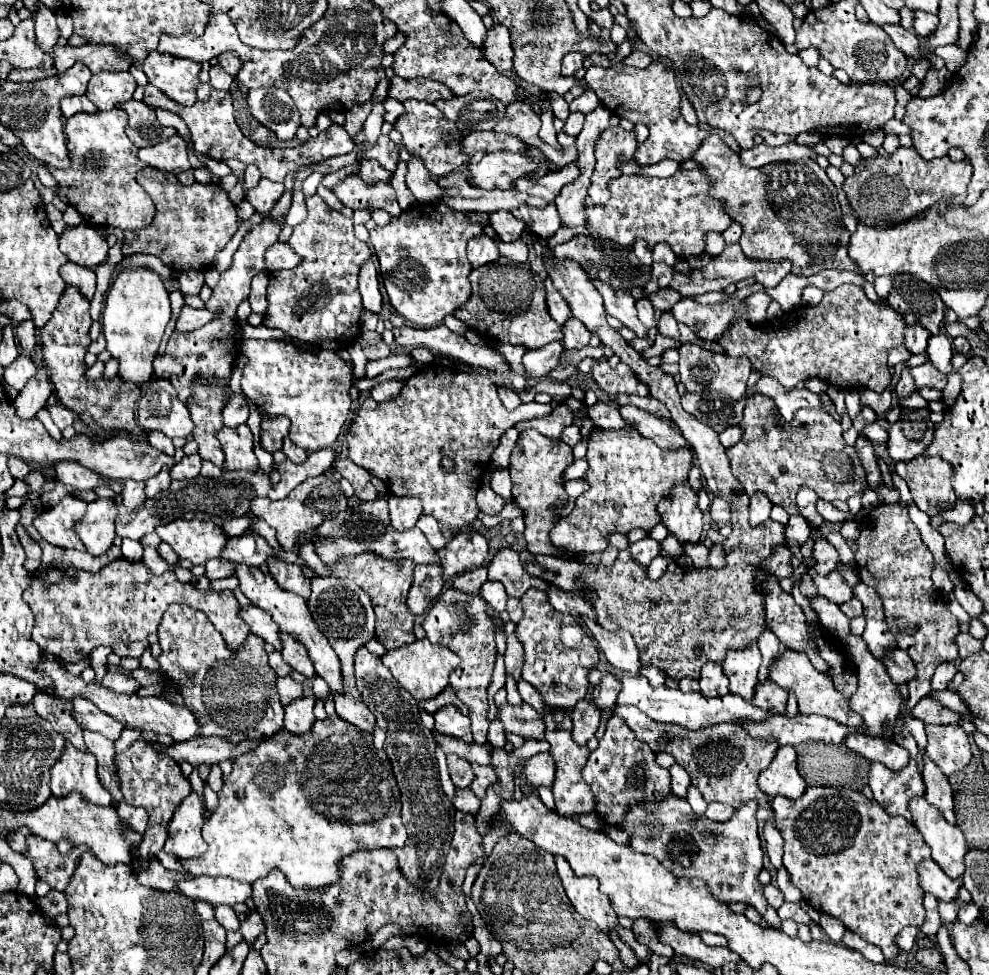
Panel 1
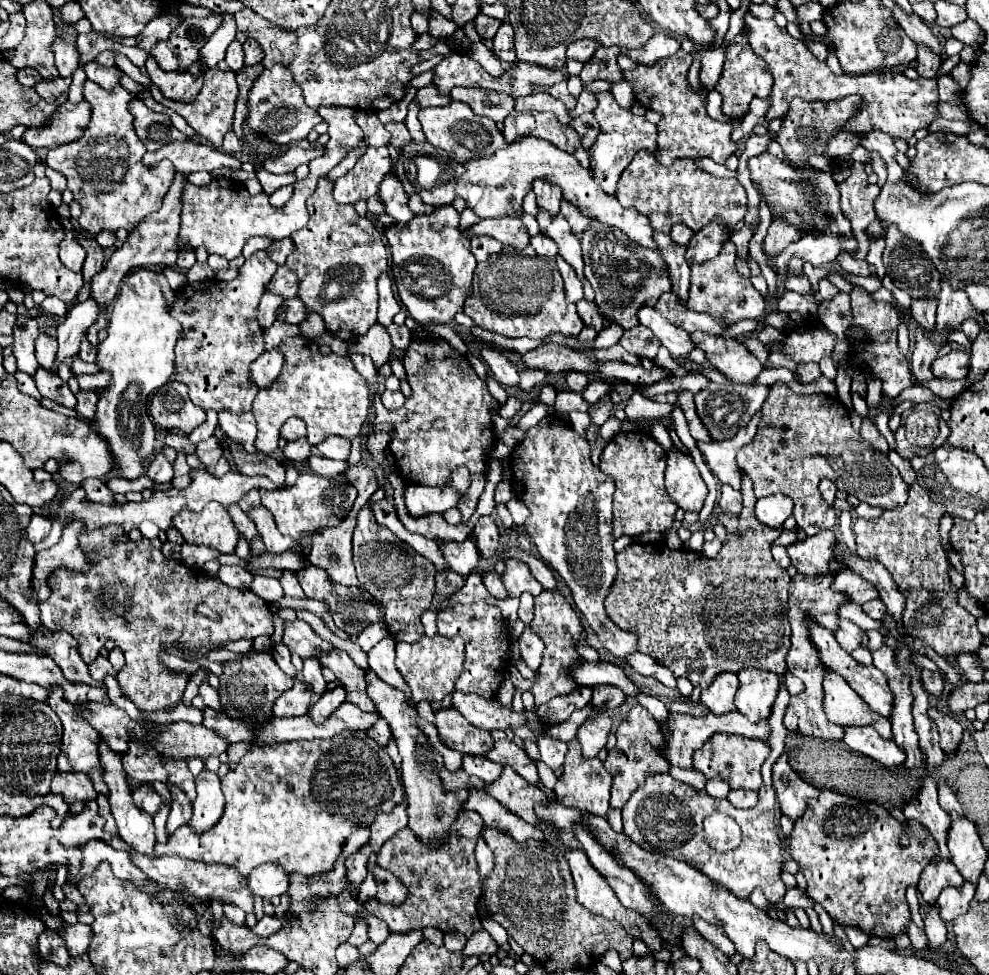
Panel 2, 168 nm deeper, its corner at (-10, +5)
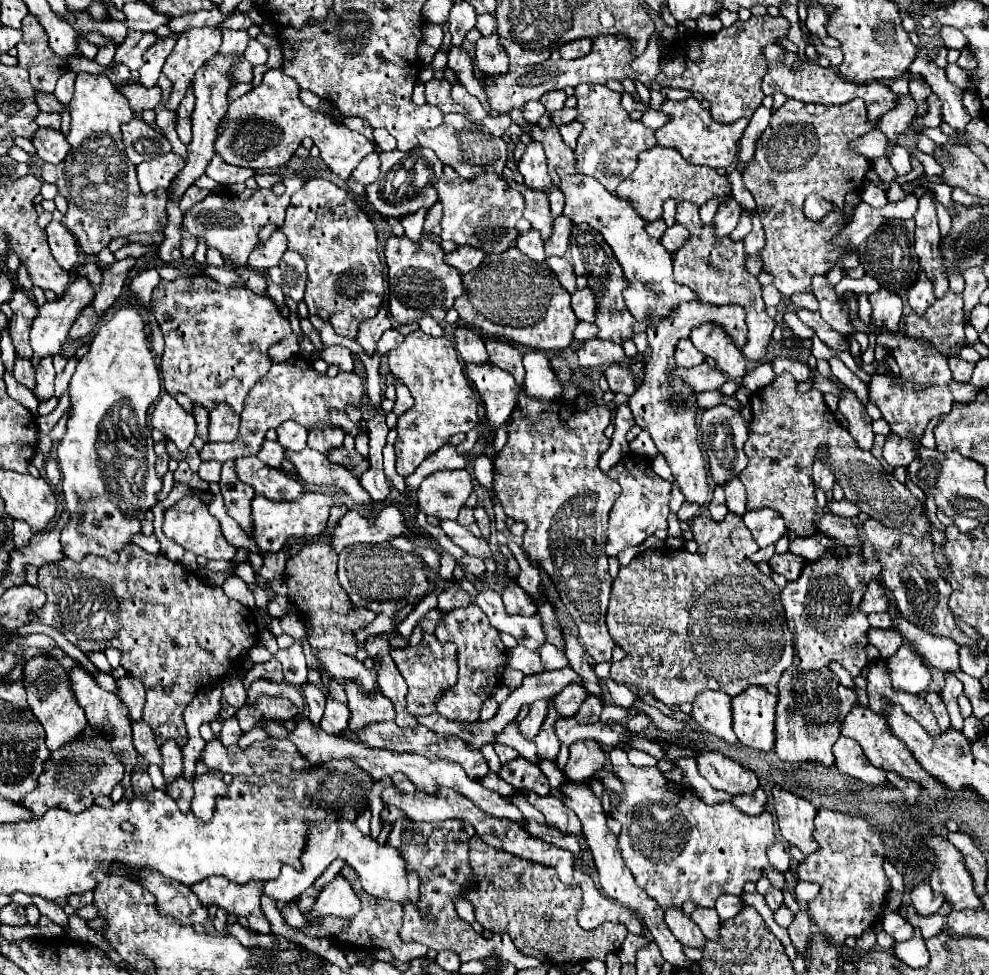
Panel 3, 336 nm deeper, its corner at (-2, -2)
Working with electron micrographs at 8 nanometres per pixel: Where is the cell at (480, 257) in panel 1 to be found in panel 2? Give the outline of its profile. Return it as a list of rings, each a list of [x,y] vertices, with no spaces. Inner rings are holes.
[[[473,236],[471,238],[471,252],[477,262],[485,262],[491,254],[497,254],[501,250],[501,242],[493,236]]]

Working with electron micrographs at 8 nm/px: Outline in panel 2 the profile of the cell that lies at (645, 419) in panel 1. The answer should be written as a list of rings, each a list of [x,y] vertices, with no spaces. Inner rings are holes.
[[[758,412],[751,422],[741,428],[734,438],[722,442],[697,442],[699,452],[703,454],[705,462],[709,464],[709,468],[713,470],[713,474],[723,482],[733,486],[735,490],[739,490],[741,486],[741,472],[737,466],[736,455],[737,452],[752,442],[755,434],[757,433],[757,426],[761,419],[761,412]]]

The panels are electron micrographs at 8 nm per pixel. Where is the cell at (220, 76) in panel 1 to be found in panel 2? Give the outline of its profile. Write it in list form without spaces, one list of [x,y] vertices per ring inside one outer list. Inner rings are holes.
[[[237,40],[229,44],[225,62],[227,62],[229,70],[233,70],[233,72],[239,72],[243,68],[243,48],[241,48],[241,44]]]

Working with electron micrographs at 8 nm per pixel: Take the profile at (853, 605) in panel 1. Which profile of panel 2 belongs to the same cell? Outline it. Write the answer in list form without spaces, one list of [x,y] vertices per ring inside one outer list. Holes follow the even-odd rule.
[[[879,598],[873,600],[873,602],[865,602],[861,608],[863,608],[863,612],[865,612],[867,616],[871,616],[871,618],[875,618],[875,620],[881,620],[883,614],[885,614],[885,604],[883,604]]]

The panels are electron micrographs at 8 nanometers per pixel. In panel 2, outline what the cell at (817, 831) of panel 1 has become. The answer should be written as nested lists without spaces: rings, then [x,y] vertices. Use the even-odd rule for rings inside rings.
[[[821,790],[819,798],[809,802],[805,814],[793,822],[789,852],[791,858],[799,862],[807,880],[807,896],[819,902],[835,922],[841,926],[859,926],[871,936],[879,934],[879,938],[897,938],[911,922],[911,908],[905,900],[905,890],[909,886],[917,886],[921,870],[937,854],[937,842],[933,842],[917,822],[907,820],[907,826],[903,826],[887,812],[885,806]],[[903,834],[909,836],[909,846],[901,846]]]

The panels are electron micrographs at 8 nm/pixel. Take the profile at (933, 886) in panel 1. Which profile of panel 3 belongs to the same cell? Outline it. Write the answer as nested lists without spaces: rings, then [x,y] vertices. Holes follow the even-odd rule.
[[[919,883],[913,891],[911,891],[911,903],[915,907],[917,913],[921,913],[923,917],[929,917],[933,913],[937,913],[943,905],[943,897],[933,893],[933,889],[929,887],[929,883]]]

